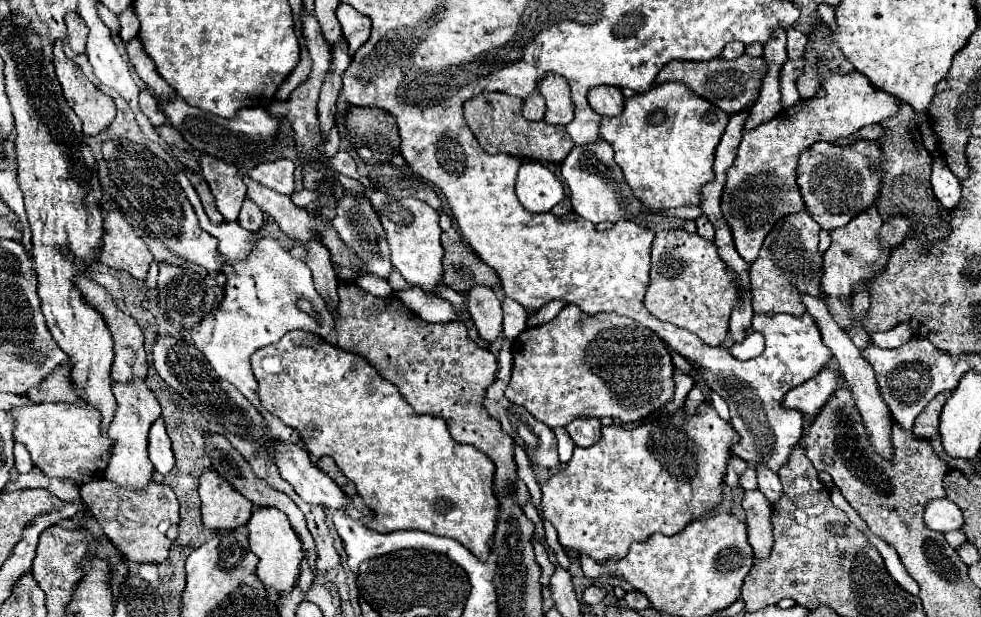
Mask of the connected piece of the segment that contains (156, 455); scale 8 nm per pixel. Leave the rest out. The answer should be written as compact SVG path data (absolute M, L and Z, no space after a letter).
M156 419L154 425L150 427L148 435L148 455L154 465L154 469L164 475L174 467L174 453L170 447L170 439L166 435L166 427L162 419Z

